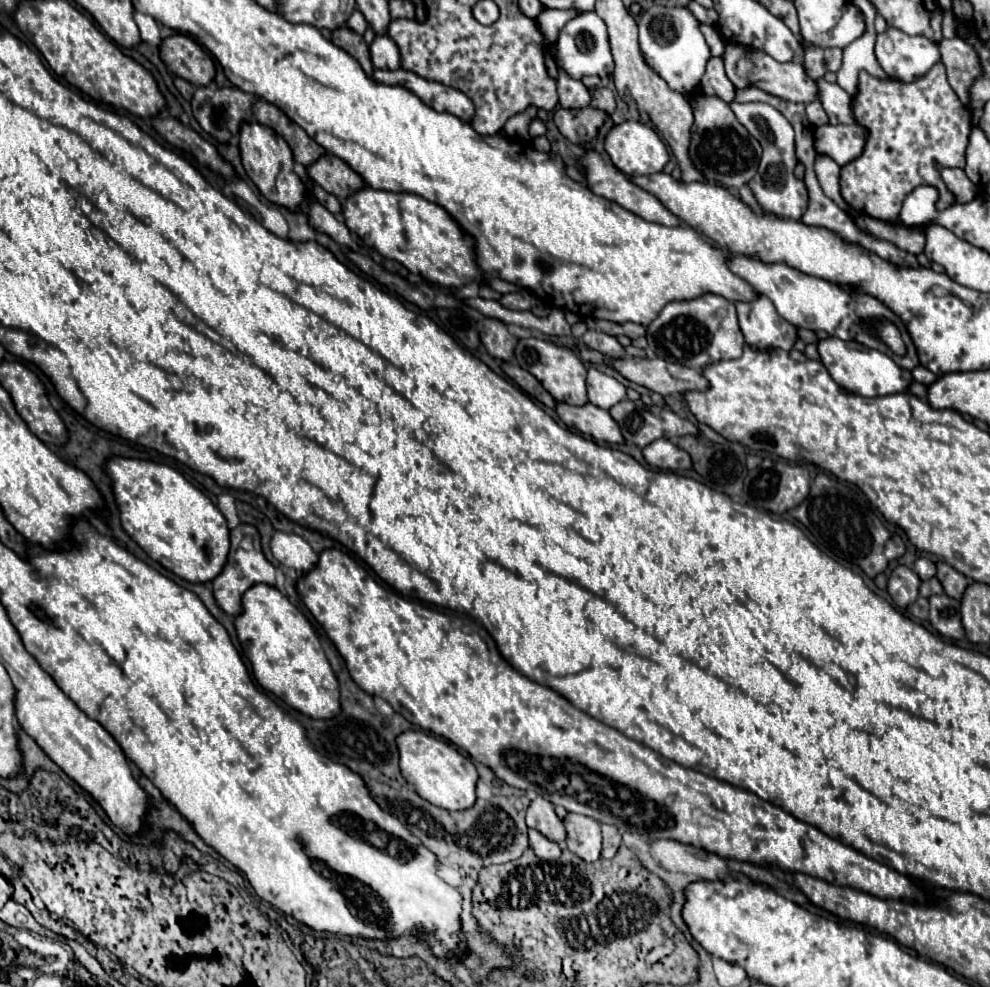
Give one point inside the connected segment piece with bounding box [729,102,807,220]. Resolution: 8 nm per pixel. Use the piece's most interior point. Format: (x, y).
(775, 188)

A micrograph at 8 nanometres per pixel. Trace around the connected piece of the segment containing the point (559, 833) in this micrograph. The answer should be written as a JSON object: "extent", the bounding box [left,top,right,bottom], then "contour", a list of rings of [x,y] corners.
{"extent":[527,796,565,842],"contour":[[[537,796],[527,808],[527,826],[539,830],[553,842],[565,842],[565,828],[563,822],[557,818],[553,804],[541,796]]]}

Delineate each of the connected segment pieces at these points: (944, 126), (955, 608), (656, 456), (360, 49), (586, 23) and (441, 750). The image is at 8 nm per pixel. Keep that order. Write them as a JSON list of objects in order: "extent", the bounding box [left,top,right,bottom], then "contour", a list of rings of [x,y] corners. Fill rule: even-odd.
[{"extent":[841,64,971,224],"contour":[[[935,64],[929,74],[905,84],[899,80],[879,80],[861,72],[859,92],[853,100],[855,120],[869,130],[869,142],[859,158],[841,168],[841,196],[857,212],[871,218],[899,224],[899,210],[905,196],[921,186],[933,184],[939,190],[937,210],[955,204],[945,188],[935,162],[949,168],[965,166],[965,148],[969,142],[971,112],[961,104],[947,82],[945,66]]]},{"extent":[929,594,965,640],"contour":[[[939,594],[939,596],[931,596],[929,604],[931,604],[931,612],[929,612],[931,626],[939,634],[943,634],[951,640],[961,640],[965,636],[965,630],[961,624],[959,600],[955,600],[947,594]]]},{"extent":[643,438,691,472],"contour":[[[659,438],[653,440],[649,446],[643,448],[643,458],[647,460],[649,466],[653,468],[661,468],[661,470],[671,470],[671,472],[679,472],[679,470],[687,470],[691,468],[691,458],[685,450],[677,448],[673,442],[669,442],[667,438]]]},{"extent":[333,26,373,76],"contour":[[[347,26],[345,28],[337,28],[333,32],[333,44],[339,46],[341,50],[349,52],[359,64],[361,68],[365,70],[367,76],[373,74],[373,64],[371,64],[371,56],[369,56],[369,46],[365,44],[363,36],[355,34],[353,30],[349,30]]]},{"extent":[555,12,613,80],"contour":[[[581,12],[573,20],[569,20],[561,30],[555,42],[557,54],[555,60],[559,62],[561,70],[565,70],[571,78],[581,80],[583,76],[611,76],[613,74],[613,58],[609,50],[609,36],[605,22],[595,12]]]},{"extent":[395,730,477,810],"contour":[[[407,730],[399,734],[395,742],[399,748],[401,774],[421,798],[445,810],[465,810],[475,804],[477,770],[473,762],[463,754],[459,754],[455,746],[423,730]]]}]

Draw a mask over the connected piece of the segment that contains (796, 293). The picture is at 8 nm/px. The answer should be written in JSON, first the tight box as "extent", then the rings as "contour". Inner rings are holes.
{"extent":[727,256,919,370],"contour":[[[731,256],[727,260],[729,270],[733,274],[737,274],[739,278],[743,278],[745,282],[749,282],[757,294],[765,294],[777,308],[777,314],[783,316],[785,320],[789,320],[791,324],[799,326],[799,328],[813,328],[813,330],[825,330],[829,336],[837,336],[841,340],[857,340],[859,344],[865,344],[869,348],[881,348],[881,352],[887,352],[885,344],[881,344],[877,338],[869,336],[869,332],[865,332],[865,328],[861,328],[861,324],[857,324],[857,312],[865,312],[865,316],[885,316],[889,320],[893,320],[893,324],[897,324],[905,344],[907,344],[907,354],[903,358],[897,356],[897,364],[901,364],[901,368],[905,370],[913,370],[915,366],[919,366],[917,360],[917,350],[913,346],[913,340],[903,324],[903,320],[891,312],[881,300],[873,298],[873,296],[849,296],[841,286],[827,282],[823,278],[815,278],[811,274],[805,274],[801,270],[795,270],[783,262],[771,262],[771,264],[763,264],[757,258],[751,256]]]}

